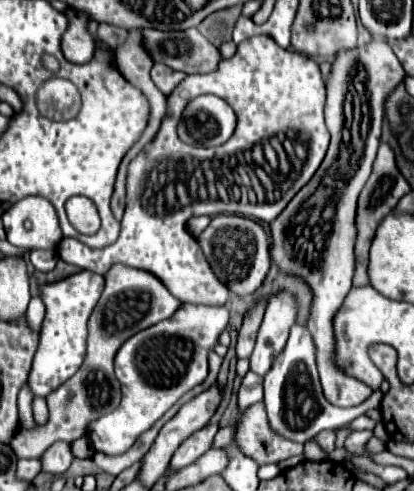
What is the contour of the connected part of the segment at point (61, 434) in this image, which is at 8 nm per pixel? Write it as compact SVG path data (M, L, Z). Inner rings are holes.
M115 264L105 277L105 289L97 307L89 317L89 335L87 335L87 357L79 371L65 381L49 395L49 409L53 411L53 441L67 441L85 435L89 421L111 413L119 403L119 381L113 371L113 359L117 349L135 333L167 319L181 305L161 281L151 273L141 269L129 269L122 264Z

